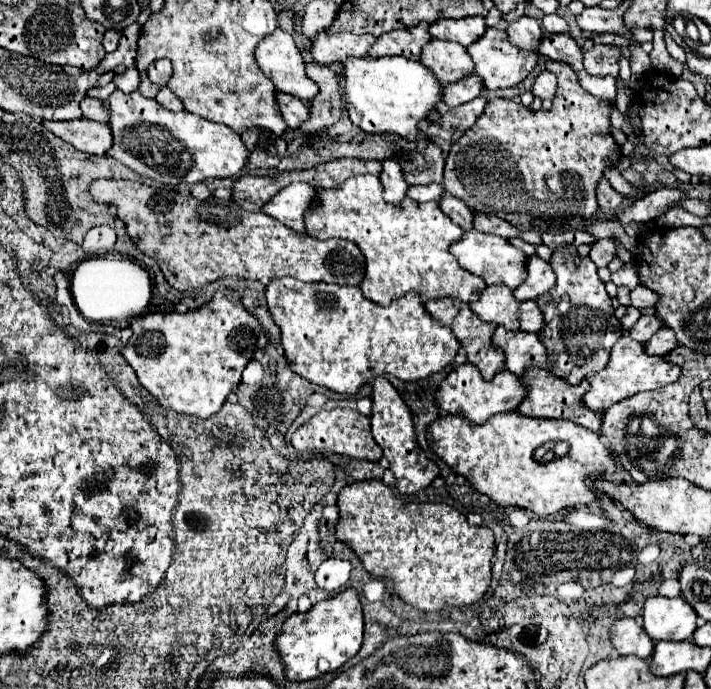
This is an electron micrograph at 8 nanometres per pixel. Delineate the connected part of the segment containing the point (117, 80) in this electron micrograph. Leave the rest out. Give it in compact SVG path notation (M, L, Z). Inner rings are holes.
M127 68L121 74L115 74L113 84L121 90L121 92L133 92L139 88L139 72L137 68Z

